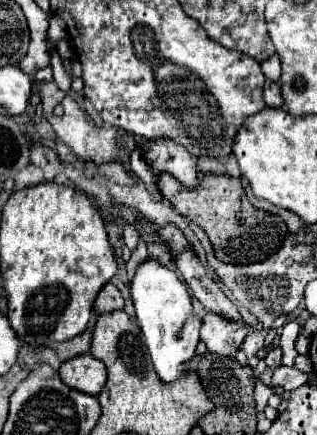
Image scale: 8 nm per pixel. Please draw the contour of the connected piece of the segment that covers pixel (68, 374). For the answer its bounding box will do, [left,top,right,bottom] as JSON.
[60,354,106,394]

